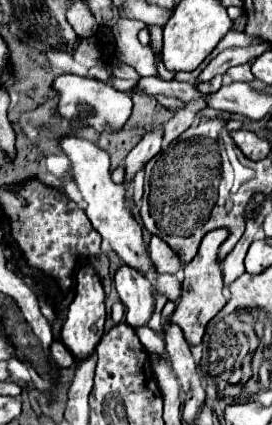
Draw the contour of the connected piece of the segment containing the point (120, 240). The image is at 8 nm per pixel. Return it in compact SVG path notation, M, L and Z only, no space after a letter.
M69 135L69 137L61 139L61 149L71 159L73 179L75 179L83 199L87 201L87 217L93 223L93 227L99 231L99 235L105 241L109 241L109 245L113 247L113 251L119 255L119 259L125 265L137 269L143 275L155 273L157 269L155 269L155 265L149 257L149 249L143 241L143 229L141 229L141 225L137 223L135 215L131 213L131 209L127 205L125 185L113 183L113 179L109 175L109 155L107 155L107 151L103 151L95 143L87 141L87 139L79 139L75 135Z

